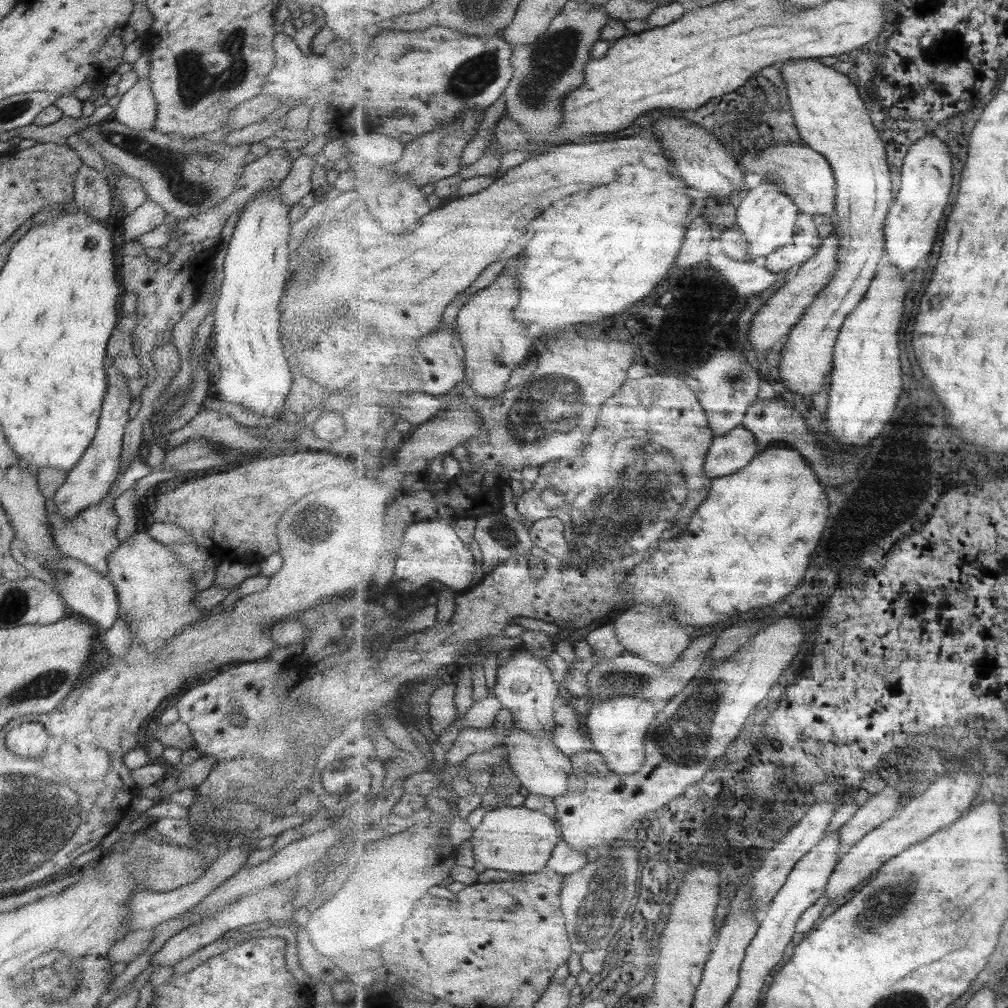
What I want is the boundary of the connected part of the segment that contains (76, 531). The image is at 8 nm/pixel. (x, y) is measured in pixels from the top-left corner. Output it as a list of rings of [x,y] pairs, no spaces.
[[[113,484],[102,501],[80,510],[73,519],[67,521],[61,518],[59,521],[49,522],[49,529],[58,552],[64,553],[74,560],[80,560],[82,564],[88,564],[88,568],[94,568],[94,572],[100,572],[104,578],[108,578],[108,556],[121,543],[116,533],[119,518],[110,498],[112,488],[114,488]]]

